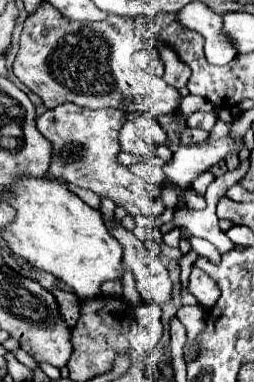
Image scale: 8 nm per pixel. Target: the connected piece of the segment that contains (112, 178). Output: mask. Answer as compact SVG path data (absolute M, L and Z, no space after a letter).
M62 104L62 106L56 106L54 110L46 110L42 116L38 116L36 124L38 124L38 130L52 142L54 146L54 152L52 152L52 164L50 164L50 176L52 178L58 178L62 176L64 180L76 184L76 186L82 186L82 188L90 188L92 192L96 194L102 194L102 196L108 196L112 198L116 204L124 206L124 210L132 216L136 214L144 214L144 216L152 216L152 218L158 218L166 206L162 202L162 196L160 196L160 186L152 186L148 184L146 180L134 176L126 166L118 164L116 162L116 156L120 152L120 142L118 142L118 134L120 134L120 128L124 126L126 122L126 112L122 110L116 110L116 108L102 108L102 110L88 110L88 108L82 108L82 106L76 106L76 104Z

